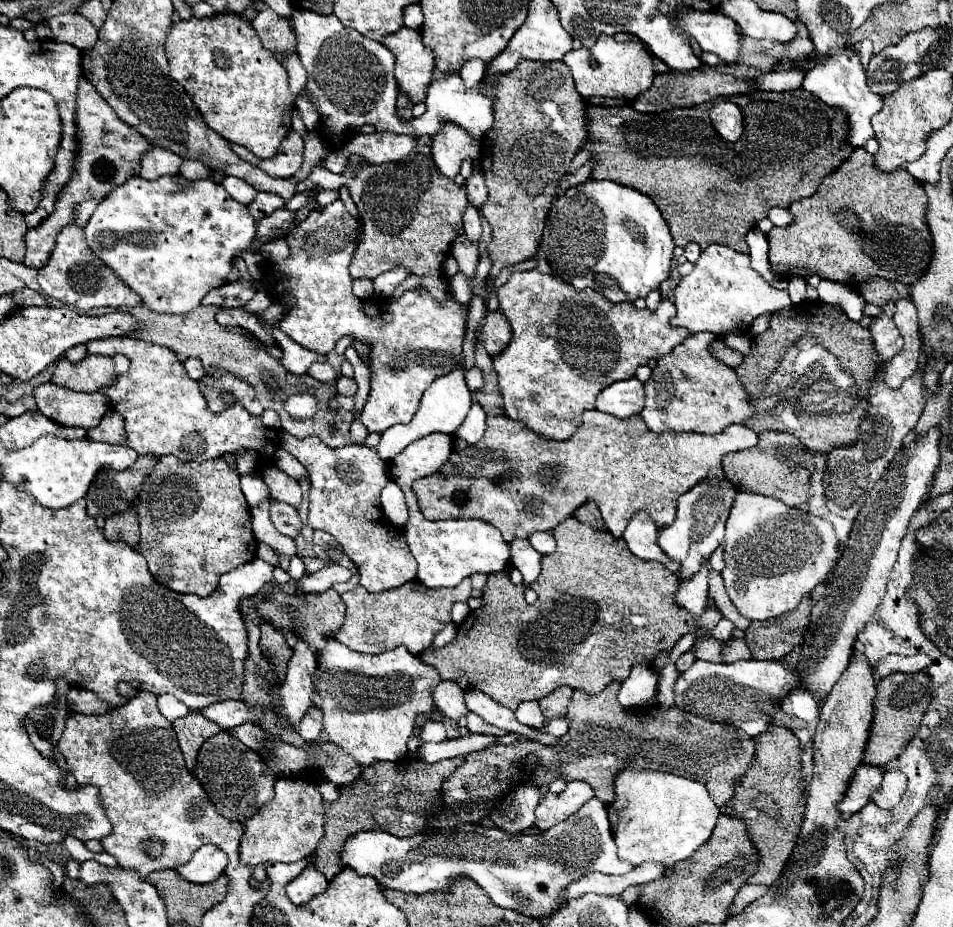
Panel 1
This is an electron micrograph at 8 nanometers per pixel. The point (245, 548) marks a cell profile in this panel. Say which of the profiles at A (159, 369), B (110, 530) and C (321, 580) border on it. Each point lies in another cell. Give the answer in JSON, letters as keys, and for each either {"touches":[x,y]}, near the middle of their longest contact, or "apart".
{"A":{"touches":[171,455]},"B":{"touches":[138,524]},"C":"apart"}

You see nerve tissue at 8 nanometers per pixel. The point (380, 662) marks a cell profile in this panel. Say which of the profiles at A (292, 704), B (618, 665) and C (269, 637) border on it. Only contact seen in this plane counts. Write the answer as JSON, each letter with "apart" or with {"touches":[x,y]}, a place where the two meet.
{"A":{"touches":[313,676]},"B":{"touches":[430,666]},"C":"apart"}

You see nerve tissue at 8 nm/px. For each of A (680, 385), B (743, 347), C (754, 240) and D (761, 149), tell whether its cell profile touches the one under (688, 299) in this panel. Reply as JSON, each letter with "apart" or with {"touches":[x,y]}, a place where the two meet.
{"A":{"touches":[706,331]},"B":{"touches":[734,332]},"C":{"touches":[761,275]},"D":{"touches":[725,245]}}

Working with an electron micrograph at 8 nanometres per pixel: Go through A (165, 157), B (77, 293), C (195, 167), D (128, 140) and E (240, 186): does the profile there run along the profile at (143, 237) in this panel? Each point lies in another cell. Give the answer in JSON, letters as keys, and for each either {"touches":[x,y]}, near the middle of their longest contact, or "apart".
{"A":{"touches":[158,177]},"B":{"touches":[109,267]},"C":{"touches":[192,179]},"D":{"touches":[107,195]},"E":{"touches":[231,196]}}

